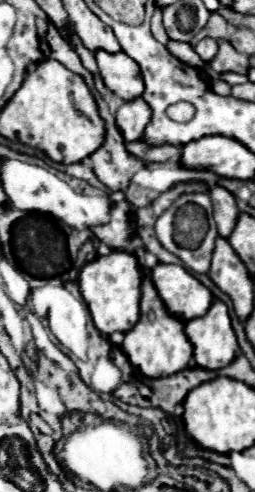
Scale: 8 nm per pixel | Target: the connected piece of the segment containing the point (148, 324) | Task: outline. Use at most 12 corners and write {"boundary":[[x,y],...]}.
{"boundary":[[144,274],[140,320],[122,350],[142,376],[188,366],[194,346]]}

